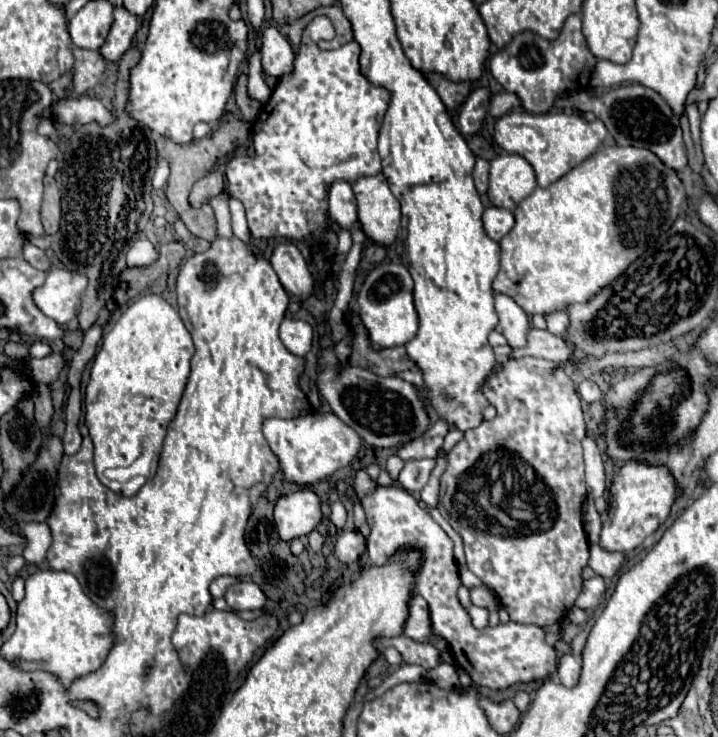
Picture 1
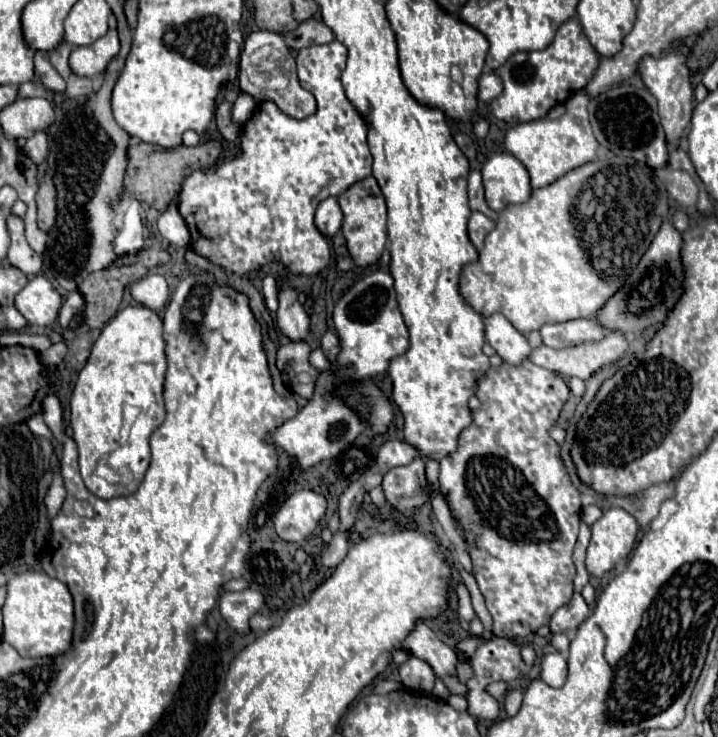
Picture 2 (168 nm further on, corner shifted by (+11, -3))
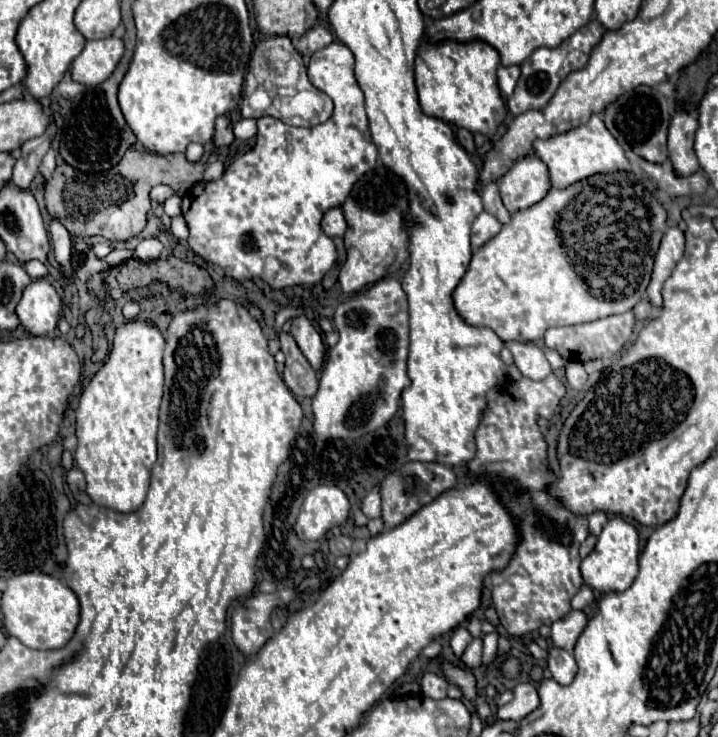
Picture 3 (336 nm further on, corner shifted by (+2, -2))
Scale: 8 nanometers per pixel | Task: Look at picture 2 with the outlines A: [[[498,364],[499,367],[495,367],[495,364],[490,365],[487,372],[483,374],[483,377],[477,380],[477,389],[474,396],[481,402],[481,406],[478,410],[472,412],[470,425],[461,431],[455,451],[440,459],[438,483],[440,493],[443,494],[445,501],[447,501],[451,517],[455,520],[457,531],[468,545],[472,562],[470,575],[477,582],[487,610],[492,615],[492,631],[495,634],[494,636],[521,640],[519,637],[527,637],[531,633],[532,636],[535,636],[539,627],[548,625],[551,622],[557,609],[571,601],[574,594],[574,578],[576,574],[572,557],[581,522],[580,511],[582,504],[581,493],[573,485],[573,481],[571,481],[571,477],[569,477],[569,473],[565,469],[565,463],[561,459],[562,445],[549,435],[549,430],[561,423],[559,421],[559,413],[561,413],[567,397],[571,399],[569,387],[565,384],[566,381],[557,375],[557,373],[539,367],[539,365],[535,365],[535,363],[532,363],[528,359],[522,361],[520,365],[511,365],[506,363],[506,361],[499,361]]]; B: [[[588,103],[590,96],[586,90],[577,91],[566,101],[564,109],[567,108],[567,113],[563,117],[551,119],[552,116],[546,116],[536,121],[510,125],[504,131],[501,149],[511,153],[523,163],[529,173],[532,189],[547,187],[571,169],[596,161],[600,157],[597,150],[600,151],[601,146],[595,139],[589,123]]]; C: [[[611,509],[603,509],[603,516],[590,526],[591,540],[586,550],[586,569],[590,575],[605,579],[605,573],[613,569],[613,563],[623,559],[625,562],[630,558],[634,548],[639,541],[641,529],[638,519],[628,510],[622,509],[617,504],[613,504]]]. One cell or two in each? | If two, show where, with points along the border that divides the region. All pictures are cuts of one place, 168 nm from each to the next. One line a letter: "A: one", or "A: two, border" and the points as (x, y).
A: one
B: one
C: one

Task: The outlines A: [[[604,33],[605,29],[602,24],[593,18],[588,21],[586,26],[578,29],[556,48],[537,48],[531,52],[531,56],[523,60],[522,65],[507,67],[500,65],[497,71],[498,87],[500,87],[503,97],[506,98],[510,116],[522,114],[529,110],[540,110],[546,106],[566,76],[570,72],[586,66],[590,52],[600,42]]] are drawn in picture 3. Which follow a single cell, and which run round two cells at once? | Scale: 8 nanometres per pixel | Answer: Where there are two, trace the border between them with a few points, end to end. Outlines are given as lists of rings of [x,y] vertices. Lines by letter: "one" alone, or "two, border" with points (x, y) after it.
A: two, border (521, 65), (513, 91), (506, 98)

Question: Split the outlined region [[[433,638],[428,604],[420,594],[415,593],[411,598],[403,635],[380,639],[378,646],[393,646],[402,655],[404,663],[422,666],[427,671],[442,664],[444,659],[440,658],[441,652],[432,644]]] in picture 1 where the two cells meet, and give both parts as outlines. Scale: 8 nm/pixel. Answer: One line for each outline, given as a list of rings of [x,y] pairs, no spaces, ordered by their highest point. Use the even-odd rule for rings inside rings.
[[[418,593],[412,595],[403,635],[419,643],[429,643],[434,638],[428,604]]]
[[[405,635],[389,639],[380,639],[378,641],[380,648],[393,646],[402,655],[403,662],[406,664],[413,664],[422,666],[425,670],[436,668],[439,664],[443,663],[444,658],[440,658],[440,653],[434,647],[432,642],[419,643],[413,641]]]

